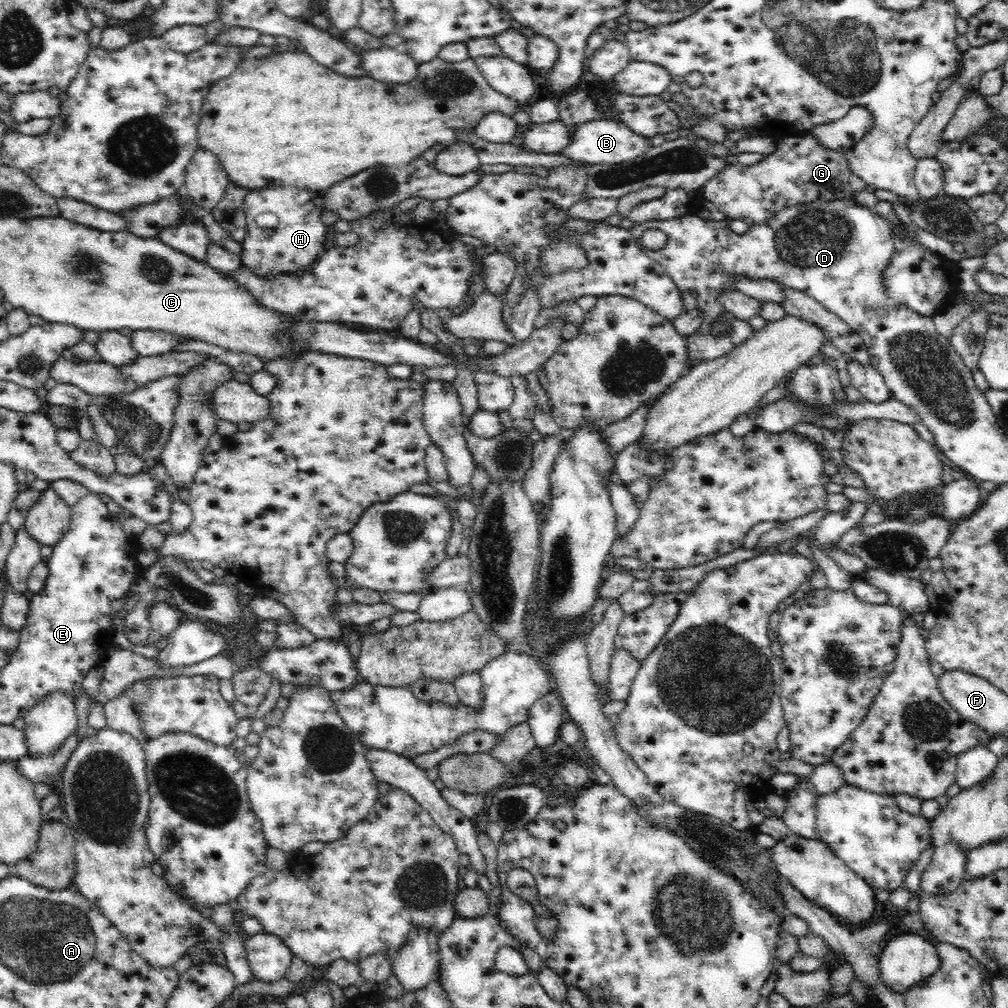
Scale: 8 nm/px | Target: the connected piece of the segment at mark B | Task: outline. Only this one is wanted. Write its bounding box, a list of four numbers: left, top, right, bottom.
[563,120,652,165]

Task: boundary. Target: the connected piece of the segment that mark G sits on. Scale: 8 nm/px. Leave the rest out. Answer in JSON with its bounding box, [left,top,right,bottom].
[699,132,867,227]

